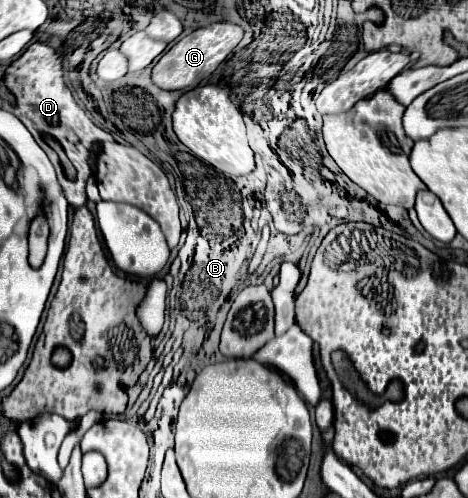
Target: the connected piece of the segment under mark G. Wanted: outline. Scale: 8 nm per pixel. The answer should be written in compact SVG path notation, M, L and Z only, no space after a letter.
M218 21L210 23L208 27L200 27L192 31L190 35L182 37L178 43L174 43L166 53L162 53L160 61L152 69L152 81L166 91L172 89L194 89L198 83L214 73L214 69L234 51L234 47L240 43L244 31L242 27L230 23L230 21Z

